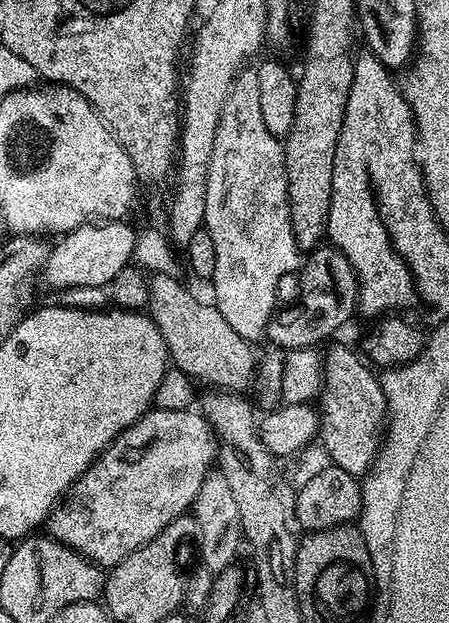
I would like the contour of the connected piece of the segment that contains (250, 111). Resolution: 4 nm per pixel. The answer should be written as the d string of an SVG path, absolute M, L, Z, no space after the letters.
M244 67L236 74L232 89L225 100L214 135L213 155L210 159L208 182L206 183L206 209L203 228L207 229L210 239L214 239L214 275L210 279L214 304L242 335L252 343L255 337L263 338L274 310L277 308L276 292L280 280L287 273L295 274L302 265L302 251L296 246L294 231L290 223L288 206L288 180L281 138L270 135L266 122L262 120L262 106L258 95L258 75L255 68Z

